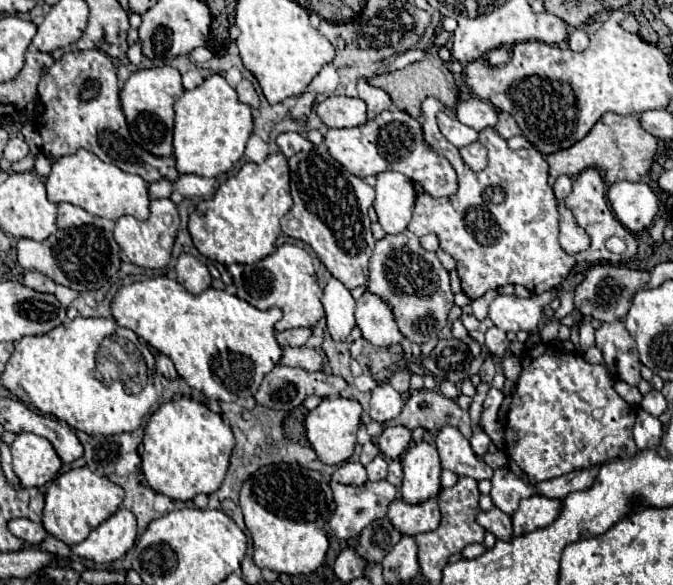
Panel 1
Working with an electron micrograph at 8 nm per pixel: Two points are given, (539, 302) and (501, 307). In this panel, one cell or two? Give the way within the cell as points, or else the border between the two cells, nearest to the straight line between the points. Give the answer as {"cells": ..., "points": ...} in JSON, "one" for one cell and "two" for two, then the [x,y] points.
{"cells":"one","points":[[520,302]]}

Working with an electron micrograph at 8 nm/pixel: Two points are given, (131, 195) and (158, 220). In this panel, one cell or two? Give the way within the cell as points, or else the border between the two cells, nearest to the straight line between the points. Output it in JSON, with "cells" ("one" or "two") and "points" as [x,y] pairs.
{"cells":"two","points":[[115,221],[119,217],[123,217],[123,215],[132,215],[144,221],[150,215],[151,200]]}

